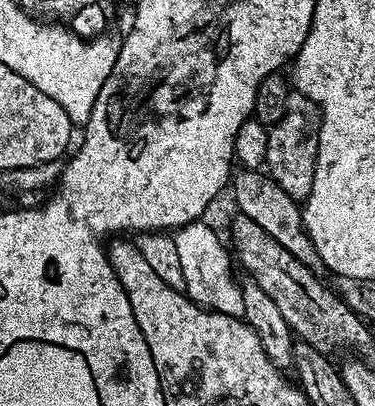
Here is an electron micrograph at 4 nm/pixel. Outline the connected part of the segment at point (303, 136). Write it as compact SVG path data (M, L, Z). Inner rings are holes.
M291 91L284 107L284 119L269 126L268 151L266 152L265 172L271 177L293 201L305 202L312 191L314 168L318 158L318 122L320 114L316 103L308 95Z

